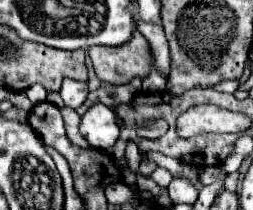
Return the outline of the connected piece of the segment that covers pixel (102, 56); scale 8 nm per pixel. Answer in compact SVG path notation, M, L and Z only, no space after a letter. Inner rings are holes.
M133 31L129 43L123 43L121 47L91 47L89 57L97 77L111 85L129 83L133 77L143 79L149 73L151 63L149 43L139 31Z

